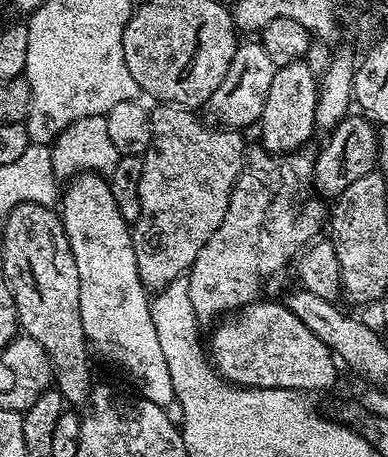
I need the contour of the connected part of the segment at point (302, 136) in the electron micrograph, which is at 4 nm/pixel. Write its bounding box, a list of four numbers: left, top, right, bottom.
[257,60,321,156]

